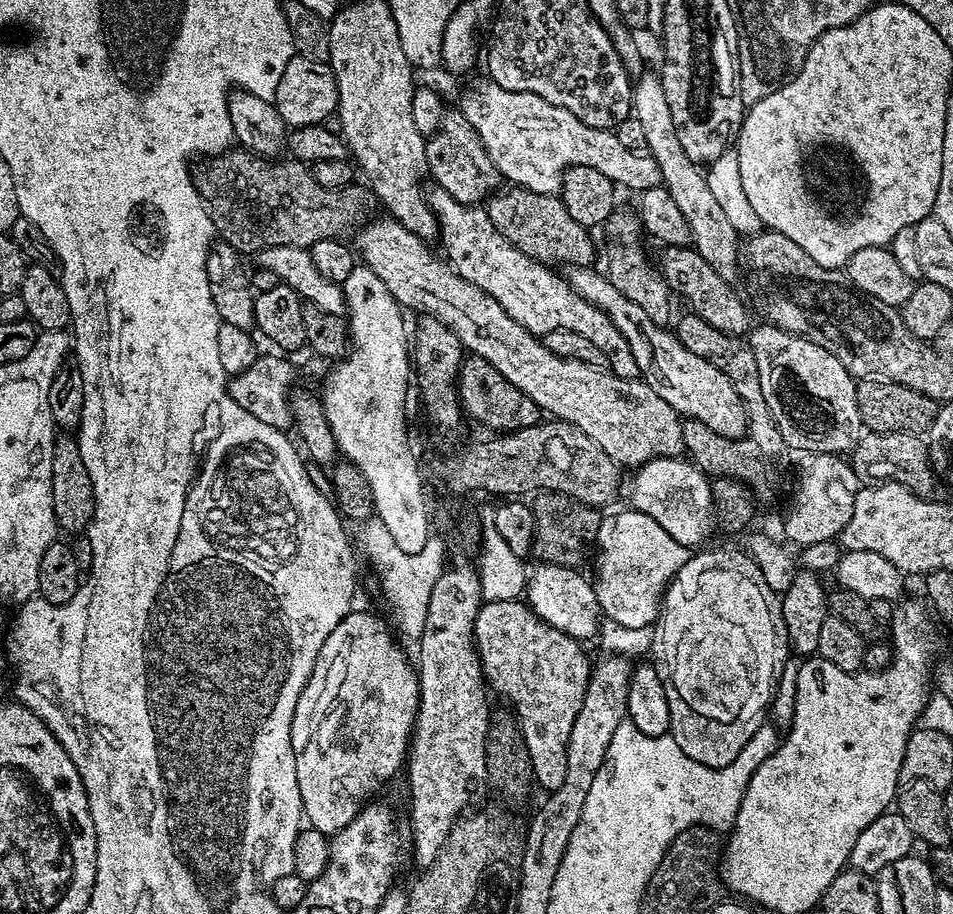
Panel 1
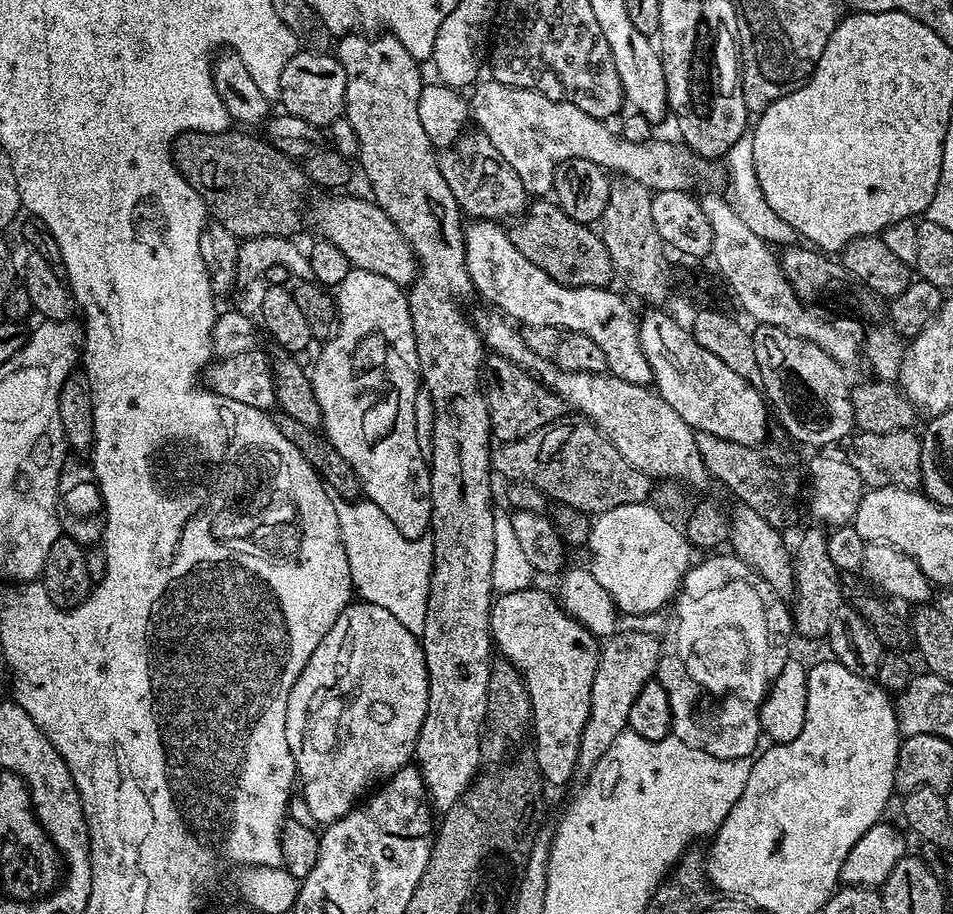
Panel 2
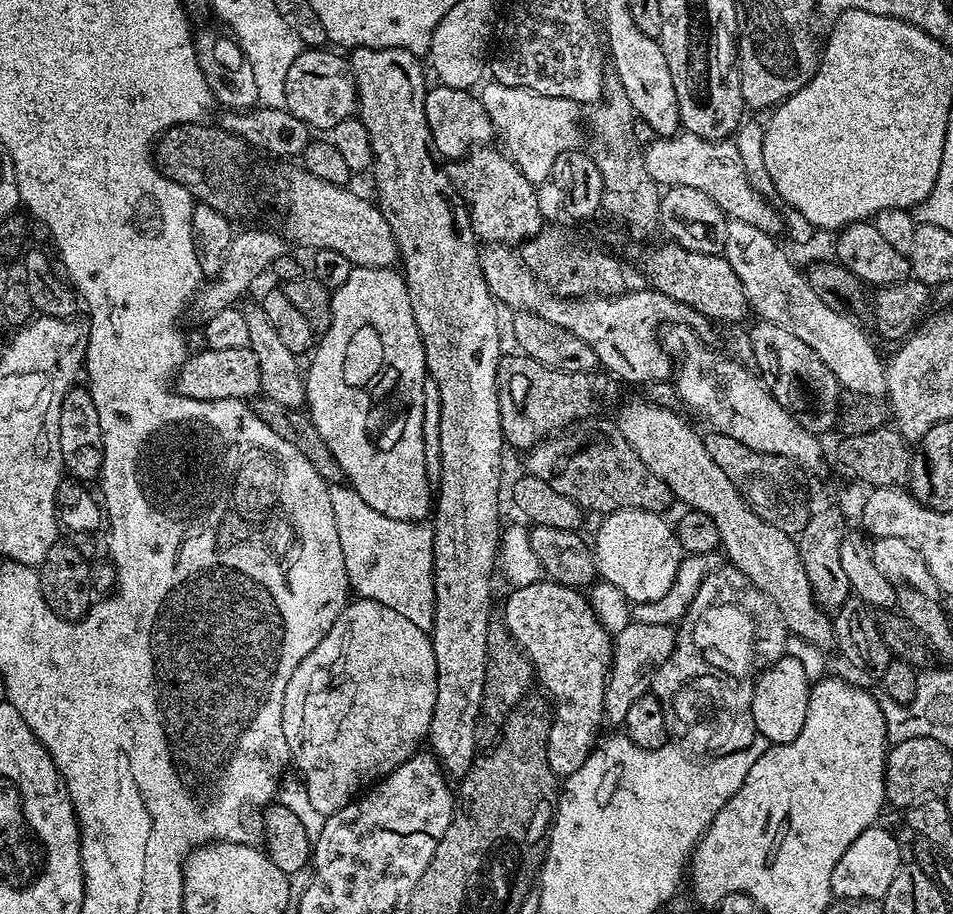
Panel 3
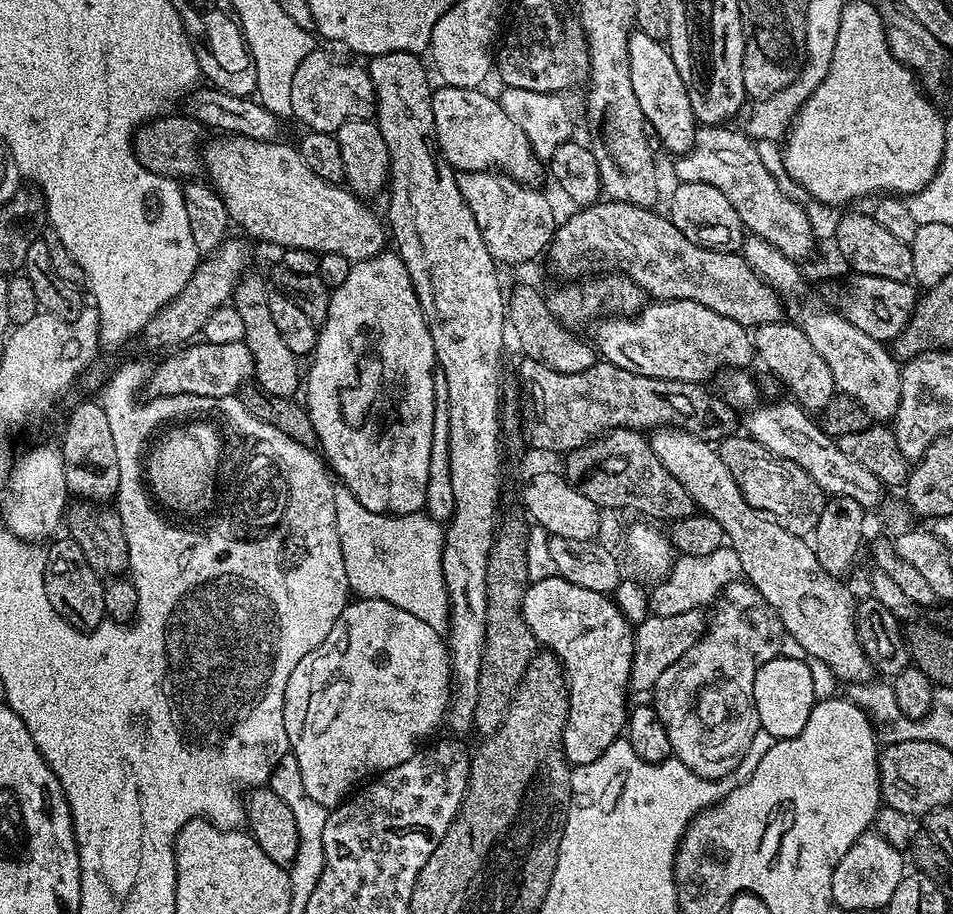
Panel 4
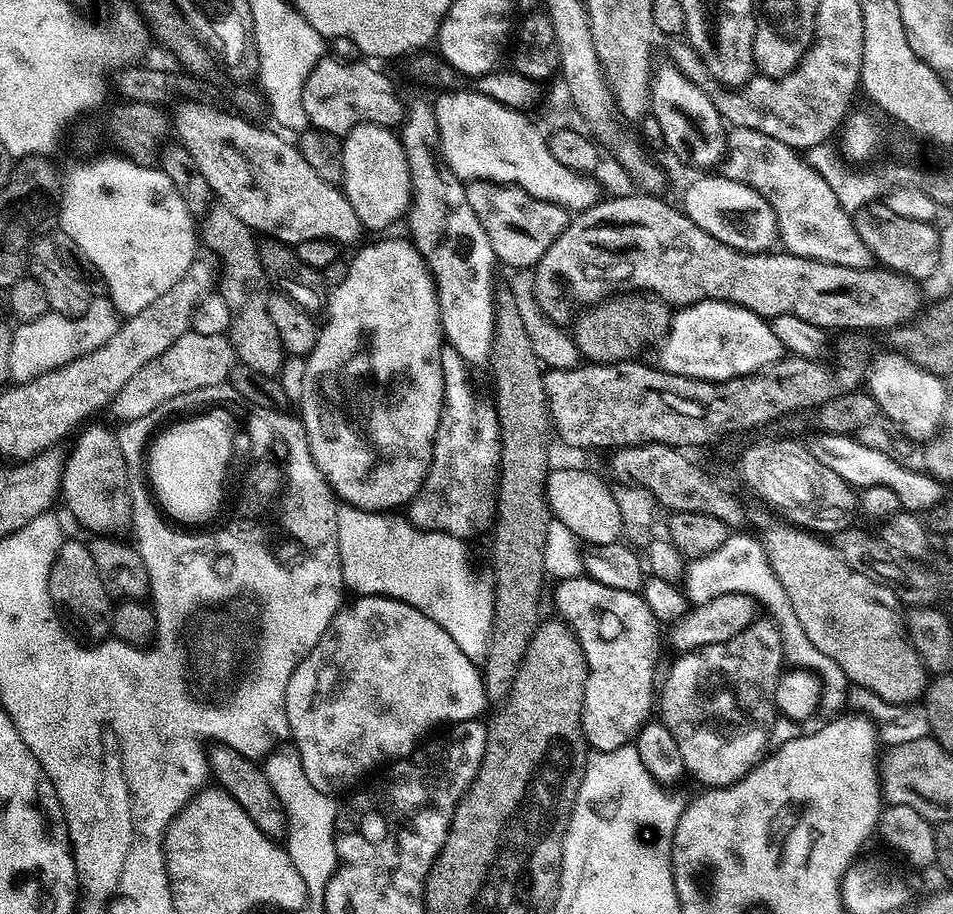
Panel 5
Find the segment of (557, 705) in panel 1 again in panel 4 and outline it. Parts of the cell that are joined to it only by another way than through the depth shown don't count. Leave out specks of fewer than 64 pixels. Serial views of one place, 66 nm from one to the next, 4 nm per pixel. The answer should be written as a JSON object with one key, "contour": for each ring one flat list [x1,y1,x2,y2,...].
{"contour":[[560,575,531,581,524,589,520,609,537,645,559,656,564,674,568,677,568,723,564,729,564,757,572,766,594,762,594,758,601,756,614,741,621,739,626,728,629,709,624,708,624,703,630,695,629,680,635,648,633,625,624,617,624,612,611,595,576,586]]}

